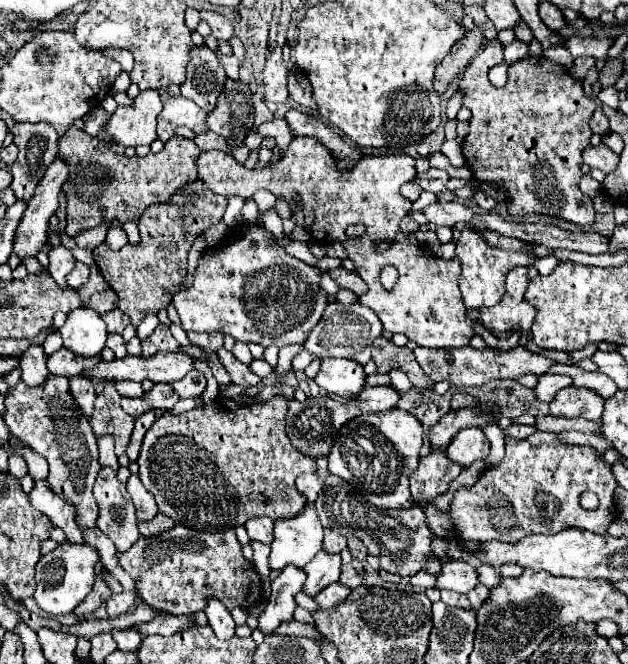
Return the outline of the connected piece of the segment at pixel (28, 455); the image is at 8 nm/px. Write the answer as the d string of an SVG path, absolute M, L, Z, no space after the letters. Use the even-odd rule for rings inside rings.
M9 444L9 448L11 448L11 452L15 452L15 454L19 454L19 456L25 458L27 468L29 468L29 474L33 476L33 480L39 480L39 478L43 480L43 478L47 478L49 474L49 464L41 454L37 454L35 450L31 450L31 448L27 448L27 446Z

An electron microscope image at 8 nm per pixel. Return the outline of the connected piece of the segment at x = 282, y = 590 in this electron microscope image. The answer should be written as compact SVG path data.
M287 566L275 580L271 580L271 598L259 618L259 630L263 634L271 634L281 622L291 620L295 610L295 594L303 590L303 584L305 572L297 566Z

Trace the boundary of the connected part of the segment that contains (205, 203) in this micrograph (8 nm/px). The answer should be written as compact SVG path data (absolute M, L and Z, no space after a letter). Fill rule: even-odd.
M195 180L183 186L181 192L173 194L165 204L149 206L141 218L137 220L141 240L139 244L127 244L119 252L107 248L107 244L99 244L93 250L95 264L103 272L111 290L119 296L119 308L131 318L133 326L139 326L143 316L153 310L159 312L167 308L171 296L187 274L187 254L195 242L195 238L209 226L217 224L227 208L227 198L211 192L203 180Z

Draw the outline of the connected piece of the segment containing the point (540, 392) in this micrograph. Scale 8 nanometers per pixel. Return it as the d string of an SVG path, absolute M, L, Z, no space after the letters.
M541 374L539 376L539 382L535 386L535 394L539 400L545 400L545 402L551 402L553 396L561 390L561 388L567 388L567 386L573 386L573 378L571 376L553 376L553 374Z

